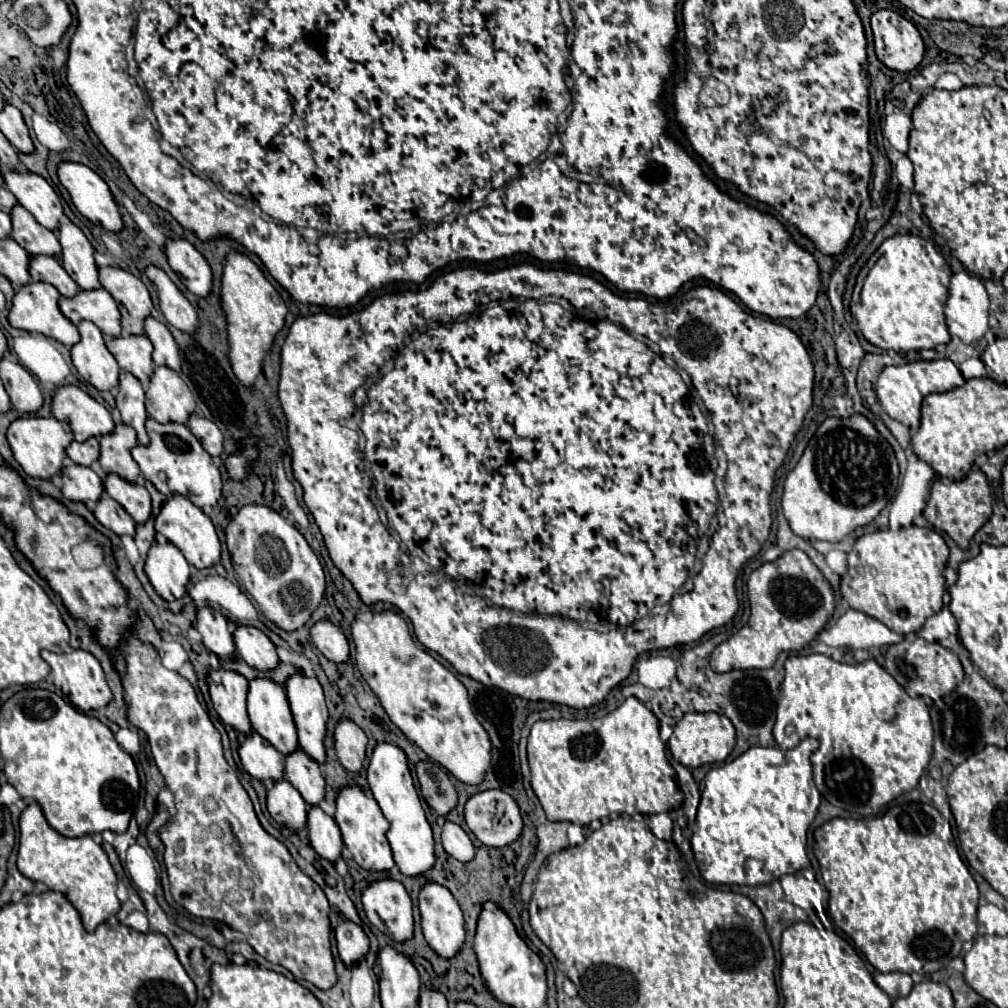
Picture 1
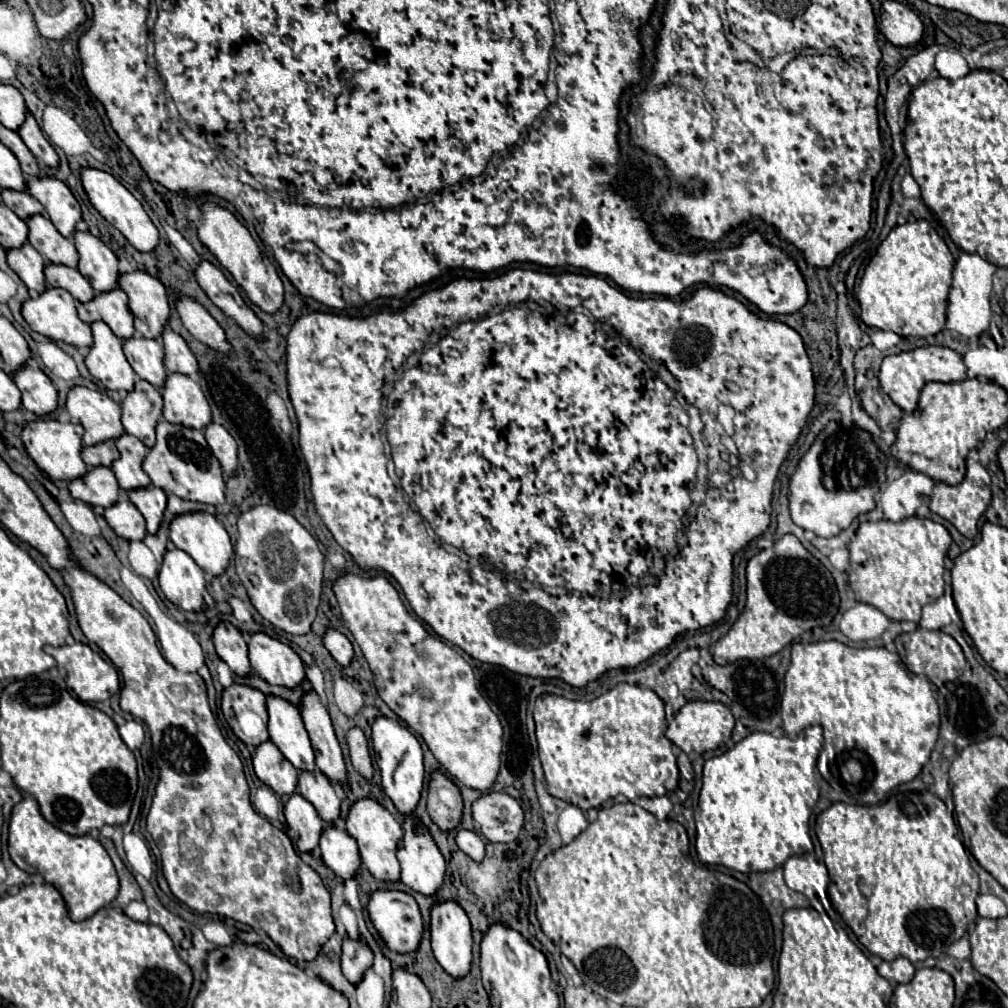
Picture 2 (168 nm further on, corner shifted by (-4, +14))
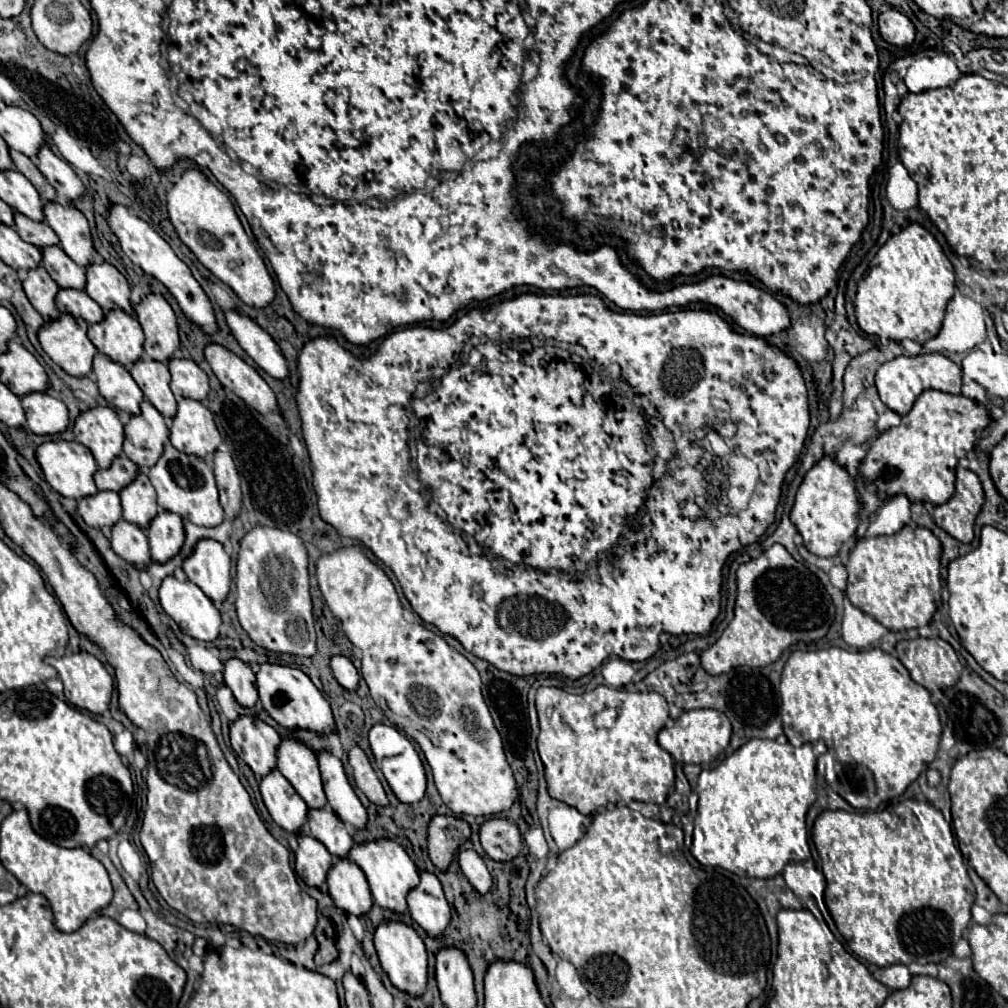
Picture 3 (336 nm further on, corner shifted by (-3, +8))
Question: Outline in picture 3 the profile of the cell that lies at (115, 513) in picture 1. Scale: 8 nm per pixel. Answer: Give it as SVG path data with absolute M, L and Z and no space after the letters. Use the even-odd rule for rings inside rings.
M125 519L111 527L111 547L119 557L133 563L137 569L145 569L145 565L151 561L145 531Z

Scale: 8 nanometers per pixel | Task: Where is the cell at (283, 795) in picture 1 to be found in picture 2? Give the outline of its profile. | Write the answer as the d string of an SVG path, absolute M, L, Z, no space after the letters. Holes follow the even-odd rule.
M298 793L290 795L284 805L284 815L288 823L288 833L296 841L296 847L302 853L312 853L318 847L324 821L318 817L316 809Z

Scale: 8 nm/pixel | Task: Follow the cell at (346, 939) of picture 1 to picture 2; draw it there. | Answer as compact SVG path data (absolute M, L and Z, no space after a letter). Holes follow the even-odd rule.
M344 939L342 945L342 973L352 983L358 985L364 973L372 967L372 951L362 939Z

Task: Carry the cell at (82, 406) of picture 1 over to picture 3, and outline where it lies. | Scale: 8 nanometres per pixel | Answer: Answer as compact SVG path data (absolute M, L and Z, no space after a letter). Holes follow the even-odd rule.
M111 407L81 411L75 419L73 433L93 453L101 469L109 467L111 459L123 451L123 423Z

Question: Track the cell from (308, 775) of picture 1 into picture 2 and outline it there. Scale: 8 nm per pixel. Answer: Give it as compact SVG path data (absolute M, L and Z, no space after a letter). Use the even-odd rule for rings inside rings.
M318 769L314 773L300 771L298 793L314 805L324 823L336 825L336 821L340 819L340 799L334 785Z

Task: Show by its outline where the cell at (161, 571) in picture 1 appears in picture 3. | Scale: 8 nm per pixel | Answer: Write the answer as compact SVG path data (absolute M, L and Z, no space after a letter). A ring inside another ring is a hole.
M167 575L159 589L159 601L183 633L201 641L213 641L219 635L219 611L193 581L179 581L175 575Z

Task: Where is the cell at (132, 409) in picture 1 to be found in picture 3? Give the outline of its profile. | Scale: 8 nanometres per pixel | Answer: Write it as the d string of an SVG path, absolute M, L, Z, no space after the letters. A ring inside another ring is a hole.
M145 399L141 403L141 413L137 415L131 415L131 421L125 425L125 445L123 445L123 451L125 455L137 463L139 467L151 467L157 463L159 455L163 453L163 443L167 441L167 425L165 425L165 419L163 415Z

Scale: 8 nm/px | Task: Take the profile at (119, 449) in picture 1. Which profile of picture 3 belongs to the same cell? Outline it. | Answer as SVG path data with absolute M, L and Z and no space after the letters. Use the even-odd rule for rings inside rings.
M139 471L137 477L119 491L119 497L123 507L123 519L143 529L159 513L159 505L155 501L155 489L151 487L151 481L143 471Z

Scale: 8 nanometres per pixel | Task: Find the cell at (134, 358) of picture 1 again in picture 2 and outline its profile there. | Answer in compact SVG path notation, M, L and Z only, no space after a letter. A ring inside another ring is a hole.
M134 335L132 339L124 341L124 355L140 379L148 381L158 389L164 385L166 377L166 369L162 363L164 351L156 339Z

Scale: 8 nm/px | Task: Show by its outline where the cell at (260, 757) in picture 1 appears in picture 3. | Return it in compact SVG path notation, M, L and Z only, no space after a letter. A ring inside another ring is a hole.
M273 769L267 773L261 783L259 791L263 795L263 801L273 817L273 821L291 831L299 833L307 823L307 805L303 803L301 795L295 791L295 787L281 775L279 769Z

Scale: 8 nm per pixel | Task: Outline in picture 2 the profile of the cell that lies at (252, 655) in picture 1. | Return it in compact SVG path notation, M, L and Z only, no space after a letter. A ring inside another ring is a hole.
M266 633L252 635L248 651L254 673L270 685L296 689L306 679L302 659L288 645L268 637Z

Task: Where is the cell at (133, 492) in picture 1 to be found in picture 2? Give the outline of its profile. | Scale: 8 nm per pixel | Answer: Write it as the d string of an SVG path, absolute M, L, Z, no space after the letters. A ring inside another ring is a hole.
M148 487L148 489L128 491L126 495L138 507L138 511L144 515L148 533L156 535L156 531L162 523L162 517L164 517L164 509L166 509L166 493L158 487Z

